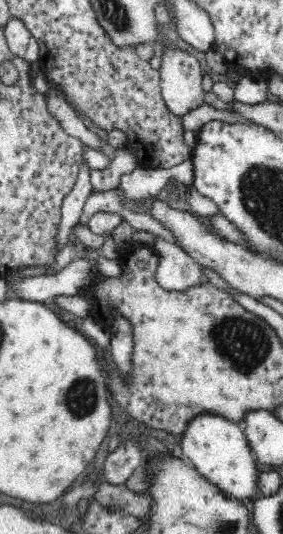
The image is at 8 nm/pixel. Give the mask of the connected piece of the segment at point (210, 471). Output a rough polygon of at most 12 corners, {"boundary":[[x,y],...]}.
{"boundary":[[204,415],[183,455],[237,501],[258,499],[263,466],[242,425]]}

